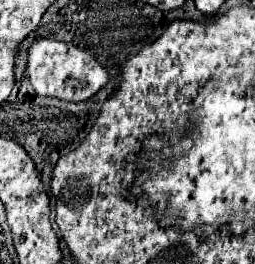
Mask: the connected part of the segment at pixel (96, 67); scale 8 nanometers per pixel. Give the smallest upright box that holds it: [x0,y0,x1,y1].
[27,38,109,102]

